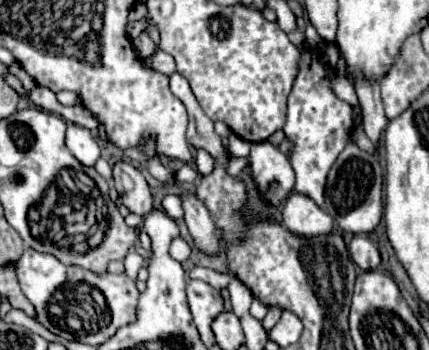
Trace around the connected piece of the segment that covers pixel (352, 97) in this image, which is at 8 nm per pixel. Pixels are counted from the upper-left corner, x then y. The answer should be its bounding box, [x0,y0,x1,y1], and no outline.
[332,75,358,107]

